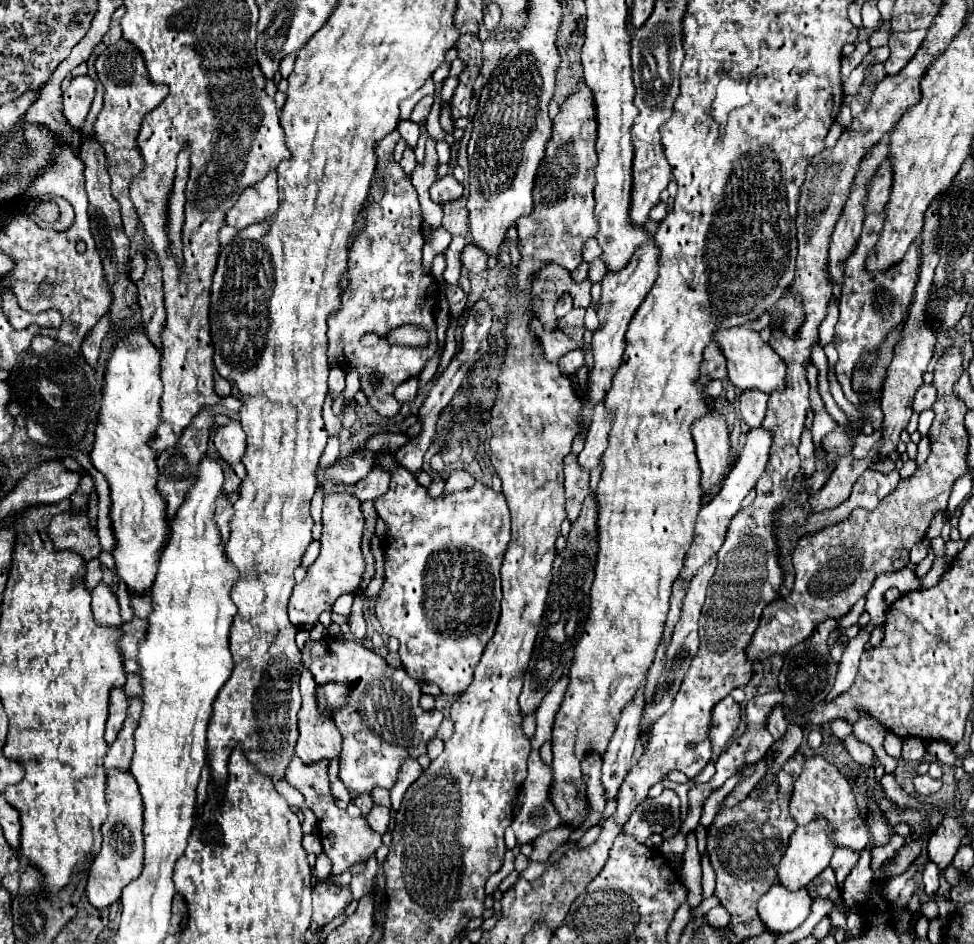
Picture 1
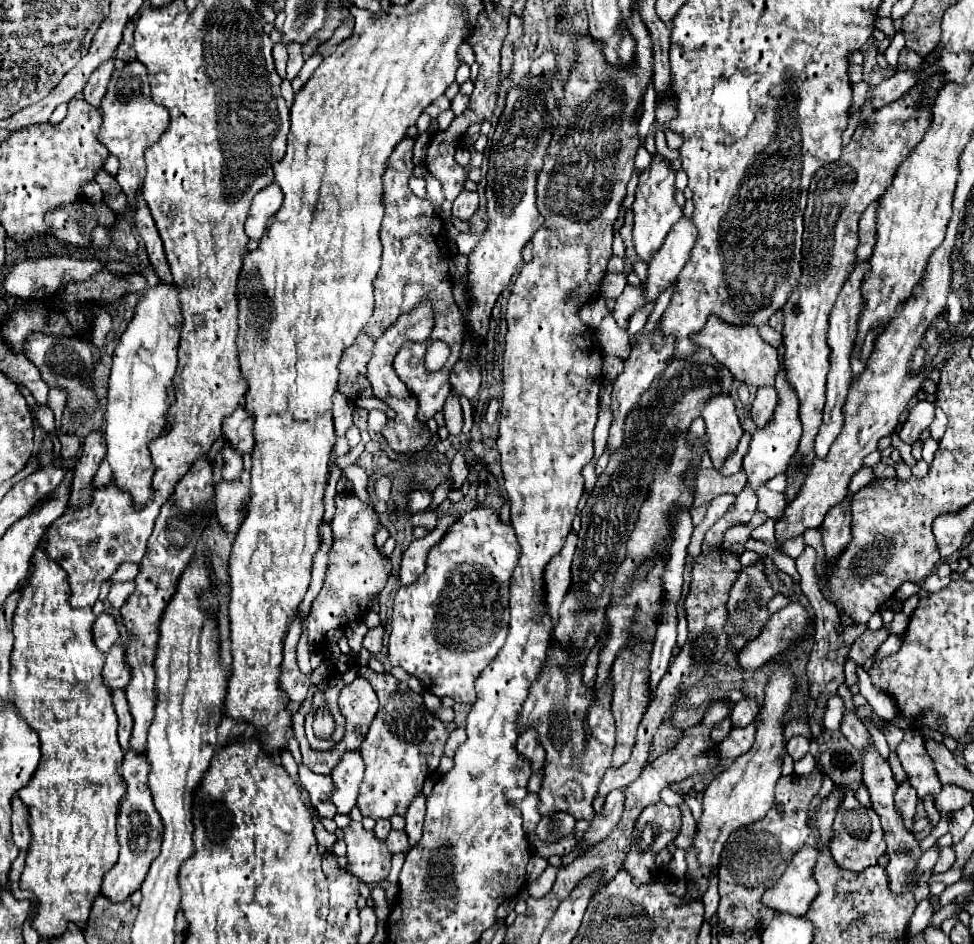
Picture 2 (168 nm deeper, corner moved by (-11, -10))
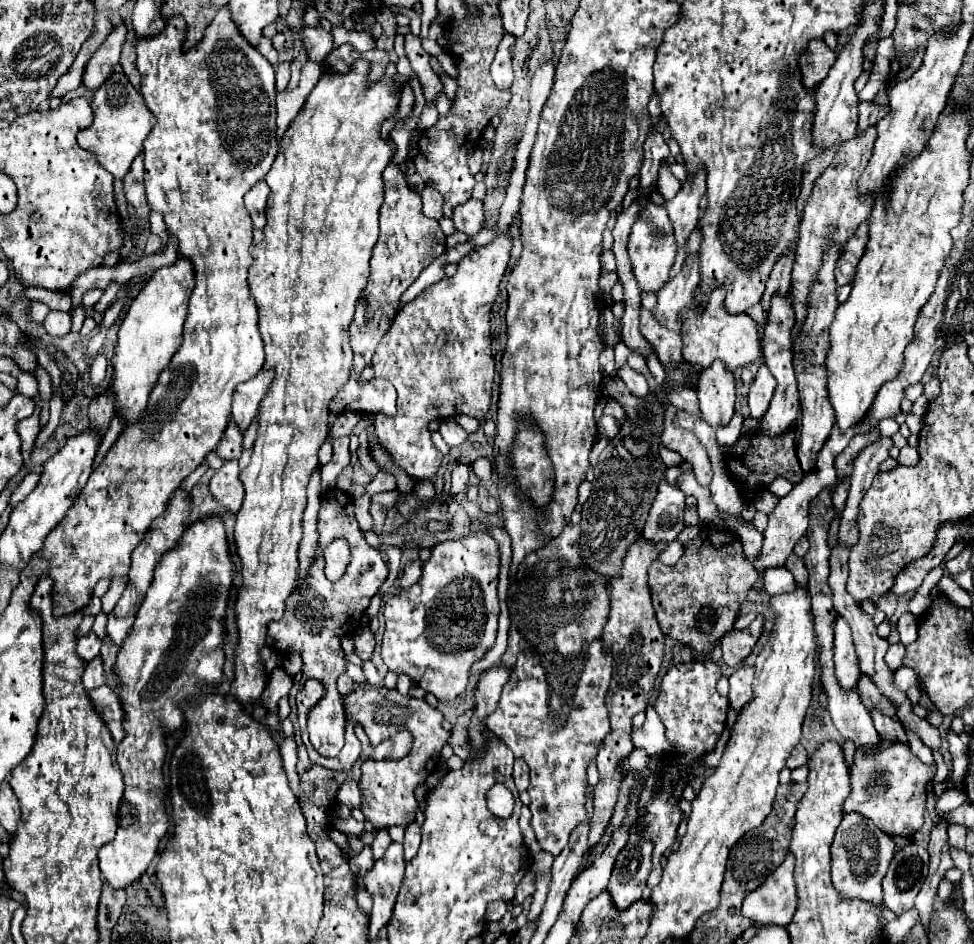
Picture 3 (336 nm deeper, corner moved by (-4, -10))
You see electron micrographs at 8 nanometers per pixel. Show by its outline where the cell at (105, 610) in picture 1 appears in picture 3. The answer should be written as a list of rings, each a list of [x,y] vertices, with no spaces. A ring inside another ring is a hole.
[[[90,631],[88,635],[84,635],[84,637],[78,639],[78,643],[76,643],[76,653],[78,653],[80,659],[92,661],[94,657],[100,655],[100,645],[102,645],[102,641]]]

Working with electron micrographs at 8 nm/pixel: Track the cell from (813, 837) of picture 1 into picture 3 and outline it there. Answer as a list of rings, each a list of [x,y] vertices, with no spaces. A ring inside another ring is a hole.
[[[786,855],[782,865],[754,891],[750,891],[742,903],[742,915],[756,925],[780,925],[786,927],[796,911],[798,895],[794,883],[794,859]]]

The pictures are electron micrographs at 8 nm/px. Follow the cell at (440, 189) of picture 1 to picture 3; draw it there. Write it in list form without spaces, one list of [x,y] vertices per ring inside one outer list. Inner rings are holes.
[[[470,199],[468,203],[456,207],[452,219],[454,219],[458,231],[462,231],[462,233],[466,233],[466,235],[476,235],[476,233],[484,227],[482,201]]]

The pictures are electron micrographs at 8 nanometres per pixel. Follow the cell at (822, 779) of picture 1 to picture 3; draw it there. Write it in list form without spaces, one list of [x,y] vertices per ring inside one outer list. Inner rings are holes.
[[[848,813],[836,829],[832,841],[832,885],[844,899],[862,899],[874,905],[882,905],[882,879],[894,857],[896,843],[890,835],[884,835],[872,821],[862,815]]]

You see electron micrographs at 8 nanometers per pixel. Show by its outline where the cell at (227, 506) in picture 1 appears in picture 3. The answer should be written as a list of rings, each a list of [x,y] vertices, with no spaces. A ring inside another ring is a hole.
[[[232,459],[232,461],[226,461],[222,469],[216,471],[210,479],[210,491],[214,499],[218,499],[228,509],[228,513],[236,513],[242,507],[244,487],[238,475],[240,475],[238,461]]]

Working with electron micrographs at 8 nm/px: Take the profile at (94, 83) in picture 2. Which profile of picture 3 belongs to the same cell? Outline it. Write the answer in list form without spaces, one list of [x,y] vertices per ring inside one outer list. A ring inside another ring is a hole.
[[[126,23],[112,27],[112,31],[104,39],[104,43],[90,57],[86,71],[84,71],[84,77],[82,77],[84,85],[90,91],[96,91],[114,73],[114,65],[120,59],[120,51],[122,51],[122,45],[124,45],[124,39],[126,39],[126,31],[128,31]]]

